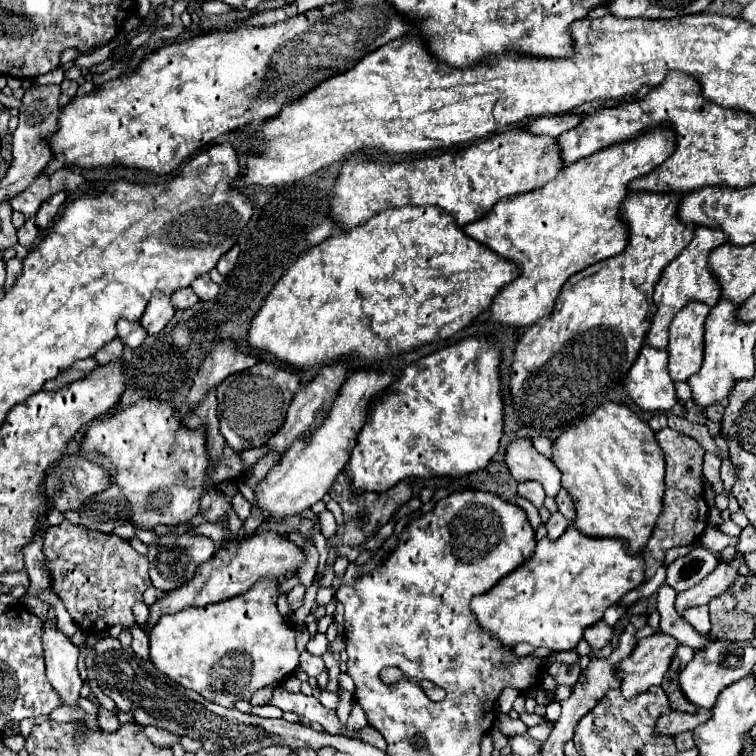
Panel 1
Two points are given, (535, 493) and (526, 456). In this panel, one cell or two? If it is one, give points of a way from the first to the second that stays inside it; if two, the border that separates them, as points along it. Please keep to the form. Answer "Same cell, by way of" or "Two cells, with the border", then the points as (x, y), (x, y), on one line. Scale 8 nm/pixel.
Two cells, with the border (516, 483), (536, 481), (544, 487), (547, 497)

